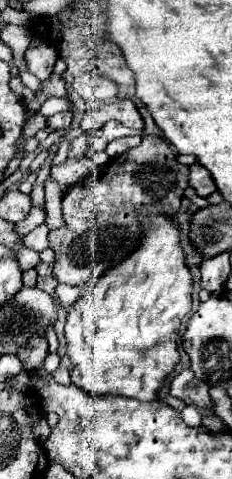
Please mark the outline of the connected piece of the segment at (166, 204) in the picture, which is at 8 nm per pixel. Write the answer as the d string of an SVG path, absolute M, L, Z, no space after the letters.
M155 135L143 137L143 143L139 147L127 149L125 153L109 159L99 179L91 179L91 175L81 177L63 195L61 211L65 225L49 231L49 247L55 251L53 275L57 277L57 281L67 285L83 285L91 279L97 279L105 269L117 265L117 261L121 261L121 257L125 257L125 253L129 253L133 245L137 245L137 237L141 237L141 227L137 225L135 215L137 213L175 215L181 205L183 191L187 187L187 177L189 177L189 167L181 165L175 157L173 147Z

